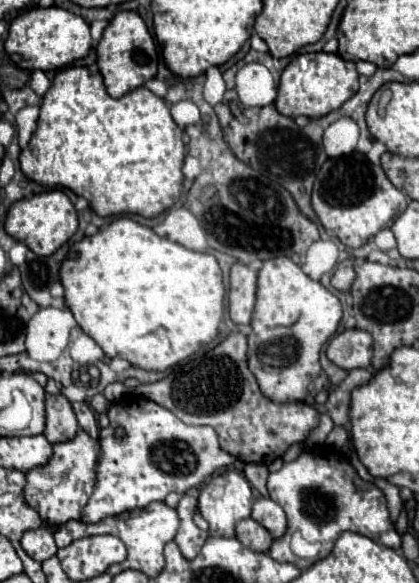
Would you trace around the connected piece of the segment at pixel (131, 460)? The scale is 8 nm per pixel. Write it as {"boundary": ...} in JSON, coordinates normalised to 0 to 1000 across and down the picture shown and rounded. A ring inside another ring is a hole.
{"boundary":[[[313,678],[303,684],[274,688],[255,712],[265,729],[241,736],[232,828],[227,846],[193,887],[203,897],[232,897],[260,883],[332,873],[365,859],[389,859],[413,842],[437,849],[480,832],[499,815],[508,815],[508,808],[561,794],[556,780],[527,774],[523,750],[508,732],[442,729],[403,702],[346,681]],[[279,732],[303,739],[298,753],[274,753]]]}

